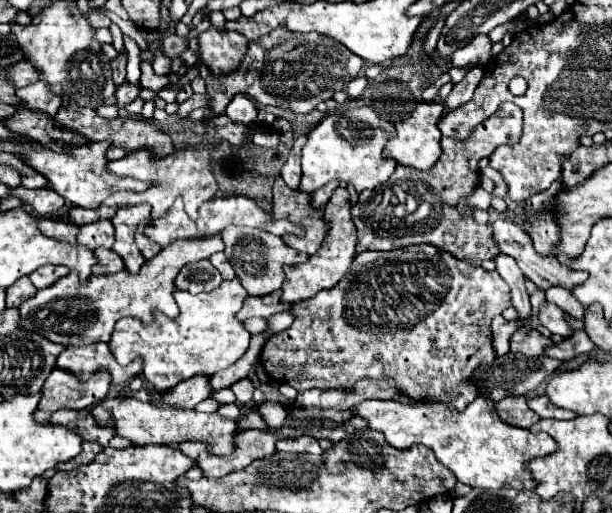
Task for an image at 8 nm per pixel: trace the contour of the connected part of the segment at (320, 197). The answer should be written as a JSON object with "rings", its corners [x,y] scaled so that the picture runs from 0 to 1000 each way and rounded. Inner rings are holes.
{"rings":[[[536,355],[533,363],[520,368],[513,378],[510,378],[510,402],[513,405],[529,405],[529,398],[539,390],[539,378],[542,370],[552,363],[552,355]]]}

